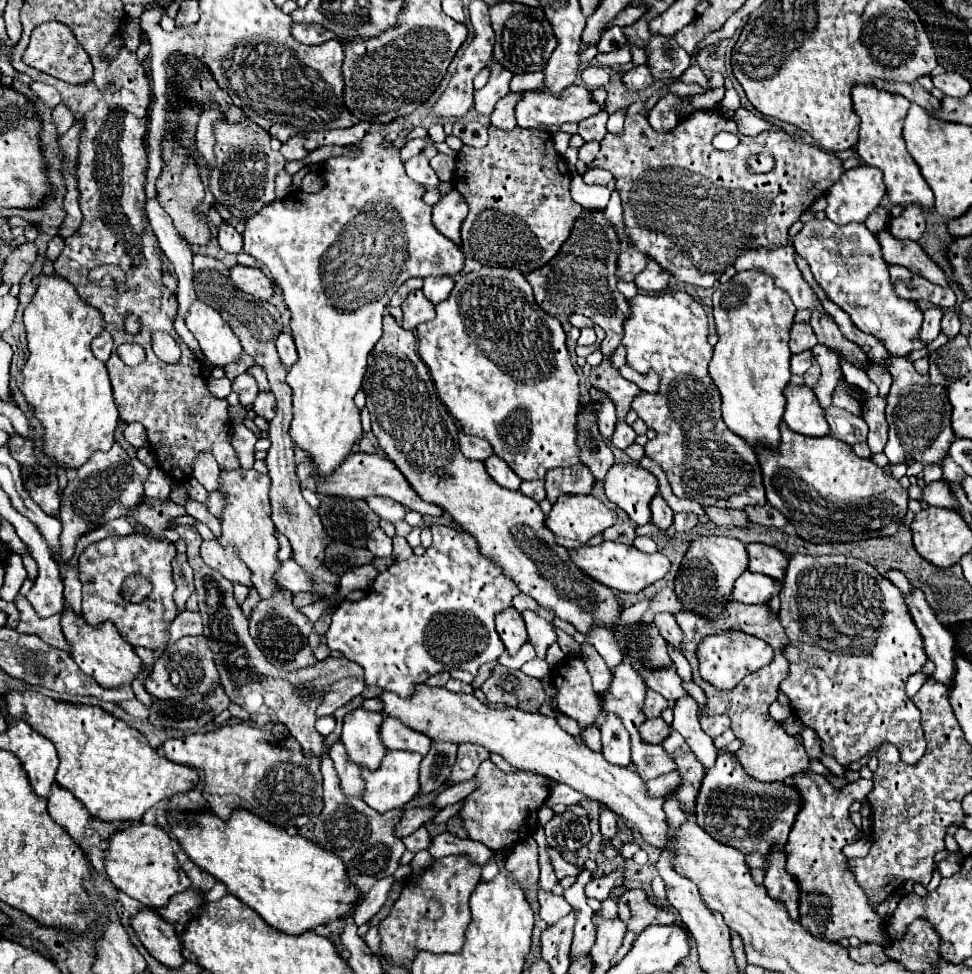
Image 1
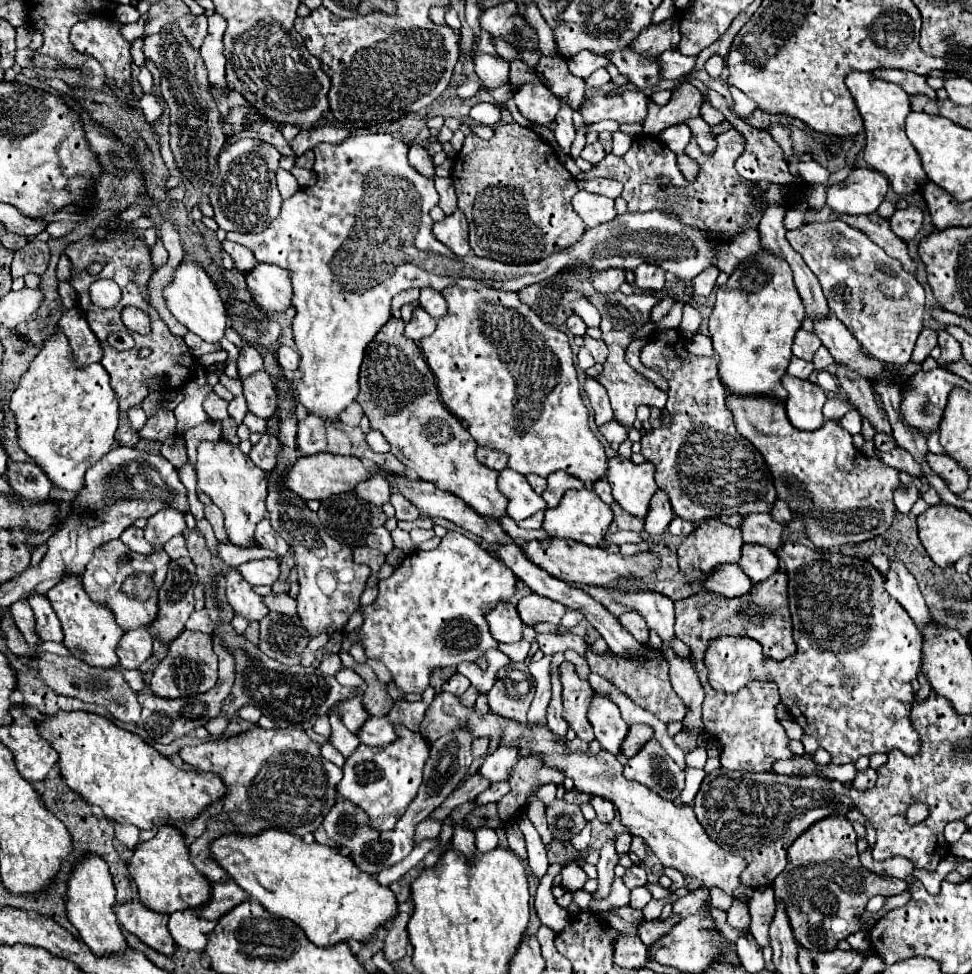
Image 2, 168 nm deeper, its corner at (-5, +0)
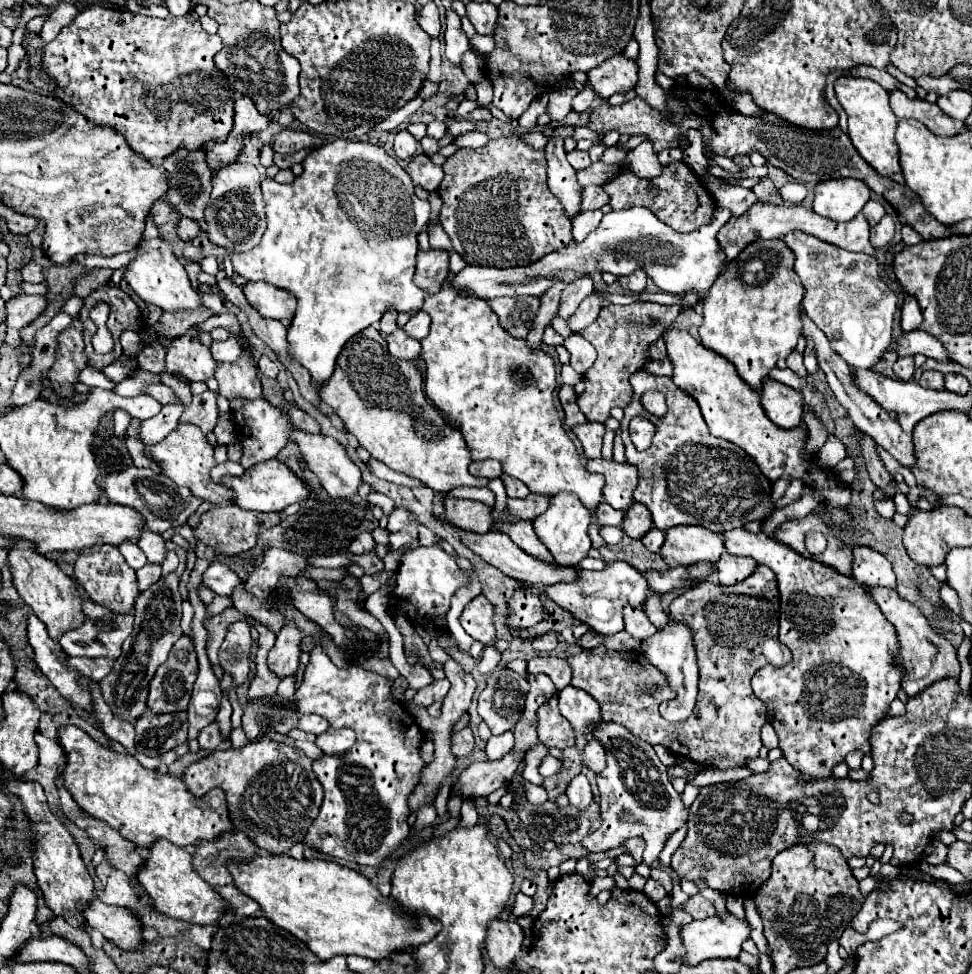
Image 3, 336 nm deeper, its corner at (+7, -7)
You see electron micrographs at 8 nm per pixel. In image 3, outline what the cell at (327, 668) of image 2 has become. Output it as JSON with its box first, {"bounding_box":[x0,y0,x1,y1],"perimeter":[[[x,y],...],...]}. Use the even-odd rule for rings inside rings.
{"bounding_box":[296,642,424,868],"perimeter":[[[316,642],[316,648],[310,652],[310,662],[304,670],[304,680],[296,690],[296,708],[300,714],[320,714],[328,718],[334,728],[352,728],[358,734],[356,744],[348,752],[340,756],[324,756],[324,760],[314,762],[314,772],[324,788],[324,802],[322,812],[316,816],[312,828],[308,828],[304,842],[334,858],[344,858],[360,866],[374,868],[378,868],[382,860],[408,836],[410,812],[406,800],[416,780],[420,780],[420,772],[424,768],[424,760],[418,754],[420,740],[424,738],[422,730],[418,728],[410,712],[406,712],[400,704],[392,702],[390,686],[392,682],[388,678],[366,672],[356,664],[344,670],[336,668]],[[332,836],[342,844],[344,850],[332,850]]]}

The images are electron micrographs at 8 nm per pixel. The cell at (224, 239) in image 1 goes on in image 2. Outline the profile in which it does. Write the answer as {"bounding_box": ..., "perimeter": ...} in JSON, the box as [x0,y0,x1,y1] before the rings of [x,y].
{"bounding_box":[222,241,256,275],"perimeter":[[[222,241],[222,249],[232,257],[236,271],[246,275],[256,267],[256,259],[252,257],[250,249],[246,249],[246,247],[238,245],[238,243],[232,243],[232,241]]]}

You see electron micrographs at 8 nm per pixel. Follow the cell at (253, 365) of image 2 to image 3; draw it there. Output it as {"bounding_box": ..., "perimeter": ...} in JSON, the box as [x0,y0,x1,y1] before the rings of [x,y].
{"bounding_box":[210,336,242,362],"perimeter":[[[230,336],[224,342],[212,342],[210,352],[218,362],[236,362],[242,350],[240,350],[240,342],[234,336]]]}

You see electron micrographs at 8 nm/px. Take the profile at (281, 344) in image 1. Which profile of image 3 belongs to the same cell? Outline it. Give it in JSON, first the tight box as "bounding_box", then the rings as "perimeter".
{"bounding_box":[258,356,278,378],"perimeter":[[[262,356],[262,358],[258,360],[258,366],[260,366],[260,370],[262,370],[268,378],[276,378],[276,376],[278,376],[278,366],[276,366],[276,362],[272,362],[268,356]]]}

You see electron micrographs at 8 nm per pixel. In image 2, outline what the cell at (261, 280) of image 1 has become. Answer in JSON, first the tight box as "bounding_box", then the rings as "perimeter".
{"bounding_box":[246,263,292,313],"perimeter":[[[260,263],[246,275],[252,299],[268,313],[286,311],[290,307],[292,285],[288,271],[276,265]]]}

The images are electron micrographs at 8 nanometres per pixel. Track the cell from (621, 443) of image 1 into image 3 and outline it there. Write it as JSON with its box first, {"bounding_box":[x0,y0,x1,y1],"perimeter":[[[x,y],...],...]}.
{"bounding_box":[572,422,606,458],"perimeter":[[[588,422],[582,428],[572,428],[572,432],[578,436],[582,442],[586,458],[600,458],[602,456],[602,436],[606,432],[604,424],[600,422]]]}

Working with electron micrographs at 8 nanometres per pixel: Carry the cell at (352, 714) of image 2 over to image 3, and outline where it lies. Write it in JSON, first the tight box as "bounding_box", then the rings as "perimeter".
{"bounding_box":[298,714,330,734],"perimeter":[[[308,714],[308,716],[302,716],[300,724],[298,724],[300,730],[304,732],[312,732],[312,734],[322,734],[330,728],[330,722],[324,718],[324,716],[318,716],[318,714]]]}

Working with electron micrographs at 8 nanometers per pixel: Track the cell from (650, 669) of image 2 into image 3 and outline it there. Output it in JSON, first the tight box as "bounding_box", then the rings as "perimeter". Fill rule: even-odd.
{"bounding_box":[568,566,790,770],"perimeter":[[[758,566],[756,572],[746,578],[740,584],[734,586],[722,586],[722,584],[700,584],[700,588],[690,588],[688,592],[680,594],[670,604],[670,616],[676,616],[678,622],[688,624],[694,636],[696,656],[698,656],[698,668],[700,668],[700,684],[698,684],[698,698],[694,712],[690,718],[682,724],[668,722],[660,716],[658,706],[664,700],[672,698],[672,690],[664,684],[664,676],[652,668],[652,664],[646,660],[642,652],[614,652],[606,650],[604,646],[596,646],[592,650],[580,650],[574,656],[568,656],[568,664],[572,668],[572,686],[586,690],[592,698],[598,700],[602,710],[602,720],[616,722],[626,726],[634,736],[640,736],[648,744],[662,744],[666,746],[674,756],[686,756],[696,764],[702,764],[706,768],[718,768],[718,770],[730,770],[730,768],[746,768],[750,760],[758,758],[758,752],[762,748],[760,740],[760,728],[766,724],[766,706],[762,700],[756,698],[752,692],[750,680],[754,672],[766,666],[784,666],[790,662],[790,650],[780,644],[778,640],[778,612],[780,598],[776,592],[776,576],[772,576],[770,568]],[[716,632],[716,638],[714,634]],[[746,638],[754,640],[752,646],[746,646]],[[744,640],[744,642],[742,642]],[[642,686],[650,686],[652,692],[644,692]]]}

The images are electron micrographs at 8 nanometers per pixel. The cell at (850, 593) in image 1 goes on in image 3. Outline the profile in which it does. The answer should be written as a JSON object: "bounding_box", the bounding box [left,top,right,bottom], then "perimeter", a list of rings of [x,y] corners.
{"bounding_box":[724,528,904,778],"perimeter":[[[742,528],[724,532],[726,550],[734,556],[750,556],[758,564],[766,564],[778,580],[780,592],[780,642],[790,646],[792,662],[774,668],[764,666],[756,672],[756,684],[752,684],[754,694],[768,706],[768,722],[778,732],[780,748],[784,758],[796,766],[806,778],[828,778],[832,768],[844,762],[846,754],[862,750],[872,752],[870,732],[872,728],[888,716],[890,702],[898,696],[904,668],[894,662],[894,654],[900,652],[900,642],[896,630],[884,614],[880,614],[878,604],[864,588],[860,588],[852,576],[836,572],[832,566],[804,558],[786,544],[764,536],[762,532],[752,534]]]}

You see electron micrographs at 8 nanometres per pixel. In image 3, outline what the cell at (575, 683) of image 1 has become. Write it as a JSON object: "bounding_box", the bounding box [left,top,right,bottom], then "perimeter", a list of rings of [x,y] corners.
{"bounding_box":[538,690,574,748],"perimeter":[[[558,690],[552,698],[548,698],[538,708],[538,738],[548,748],[572,748],[574,746],[574,732],[568,720],[560,714],[558,708]]]}

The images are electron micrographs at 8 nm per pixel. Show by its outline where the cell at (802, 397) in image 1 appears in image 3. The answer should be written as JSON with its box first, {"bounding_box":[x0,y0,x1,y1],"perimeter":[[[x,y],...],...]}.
{"bounding_box":[762,378,804,430],"perimeter":[[[772,378],[764,380],[762,388],[762,406],[766,416],[780,428],[792,430],[802,424],[802,414],[804,414],[804,398],[798,390],[776,382]]]}

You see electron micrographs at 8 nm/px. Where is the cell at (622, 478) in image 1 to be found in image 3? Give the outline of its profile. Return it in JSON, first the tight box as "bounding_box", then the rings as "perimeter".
{"bounding_box":[586,458,638,512],"perimeter":[[[598,458],[598,460],[588,460],[586,468],[590,472],[604,474],[606,484],[604,484],[602,496],[612,508],[626,512],[634,504],[632,494],[638,484],[638,468],[636,466],[626,464],[626,462],[618,464],[614,460]]]}

